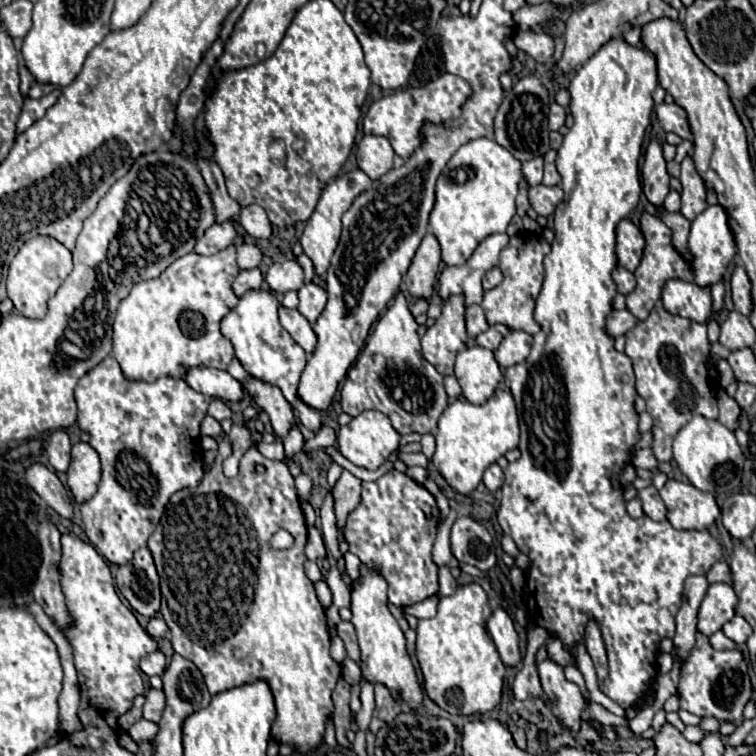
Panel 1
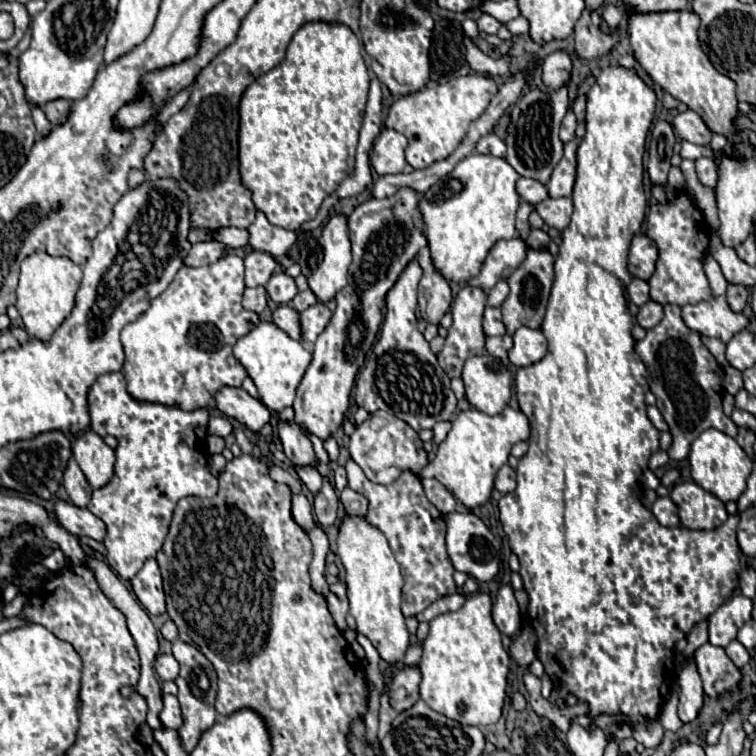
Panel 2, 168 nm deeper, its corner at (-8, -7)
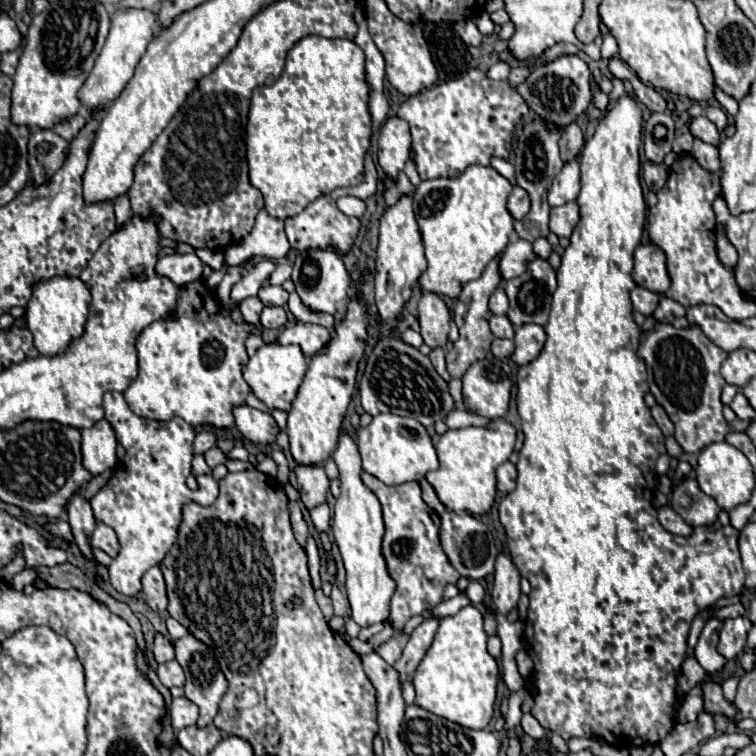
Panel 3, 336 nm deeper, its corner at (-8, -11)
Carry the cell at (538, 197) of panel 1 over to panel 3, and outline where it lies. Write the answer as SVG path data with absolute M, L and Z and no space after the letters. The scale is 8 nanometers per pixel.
M574 201L550 209L550 231L558 237L570 237L578 223L578 205Z

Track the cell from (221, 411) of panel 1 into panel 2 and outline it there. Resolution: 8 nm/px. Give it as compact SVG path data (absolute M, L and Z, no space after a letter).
M212 415L210 417L210 423L208 423L208 435L220 435L220 437L226 437L232 433L232 425L228 423L226 417L220 417L220 415Z

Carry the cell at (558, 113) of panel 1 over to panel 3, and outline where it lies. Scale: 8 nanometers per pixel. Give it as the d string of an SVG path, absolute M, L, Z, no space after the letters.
M570 123L564 129L564 135L560 139L560 155L564 161L570 161L574 157L578 157L580 149L584 145L584 137L582 137L582 129L576 123Z

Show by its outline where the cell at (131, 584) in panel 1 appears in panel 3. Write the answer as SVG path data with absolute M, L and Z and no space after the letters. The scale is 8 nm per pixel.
M150 567L146 575L142 577L142 599L152 611L164 613L168 599L166 599L166 587L164 587L164 577L158 567Z

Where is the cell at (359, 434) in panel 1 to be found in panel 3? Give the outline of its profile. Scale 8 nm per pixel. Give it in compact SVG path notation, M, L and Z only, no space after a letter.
M376 415L368 427L358 429L356 445L362 457L362 469L386 485L400 485L406 481L420 481L428 471L438 467L438 457L426 429L408 417Z

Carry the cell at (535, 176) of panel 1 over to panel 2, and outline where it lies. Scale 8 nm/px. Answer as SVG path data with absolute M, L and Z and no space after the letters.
M524 177L516 183L516 193L520 195L522 201L530 203L532 207L534 207L536 203L540 203L540 201L544 201L544 199L548 197L548 191L546 191L546 187L544 187L540 181L524 179Z

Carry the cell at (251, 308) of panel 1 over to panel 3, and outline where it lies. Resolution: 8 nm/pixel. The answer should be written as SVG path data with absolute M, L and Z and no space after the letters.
M276 341L272 343L264 343L252 357L250 361L244 365L242 373L246 383L250 385L252 393L270 409L280 409L280 411L290 411L290 405L296 397L296 391L302 383L302 377L308 369L306 357L302 353L300 347L296 345L280 345Z

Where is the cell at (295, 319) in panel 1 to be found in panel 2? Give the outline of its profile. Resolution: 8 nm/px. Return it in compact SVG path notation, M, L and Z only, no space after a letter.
M280 305L272 311L272 321L276 327L280 327L284 333L288 333L292 339L300 341L300 321L298 313L290 305Z

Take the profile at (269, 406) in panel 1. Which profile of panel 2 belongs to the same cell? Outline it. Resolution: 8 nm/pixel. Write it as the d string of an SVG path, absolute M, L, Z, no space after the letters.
M278 423L278 437L292 465L296 467L306 467L306 465L318 467L320 465L310 439L302 433L302 429L296 423Z

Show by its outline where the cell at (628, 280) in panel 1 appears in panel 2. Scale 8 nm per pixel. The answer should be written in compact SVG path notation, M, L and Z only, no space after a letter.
M632 279L632 283L626 287L626 291L628 291L628 297L630 297L630 301L632 303L636 303L638 307L640 305L644 305L648 299L650 299L650 287L648 287L648 283L646 281L642 281L642 279Z

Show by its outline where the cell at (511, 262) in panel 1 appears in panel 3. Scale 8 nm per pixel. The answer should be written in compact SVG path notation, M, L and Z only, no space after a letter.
M536 257L520 277L506 281L504 289L510 299L506 315L514 327L526 323L544 325L548 321L552 293L556 291L556 271L546 259Z

